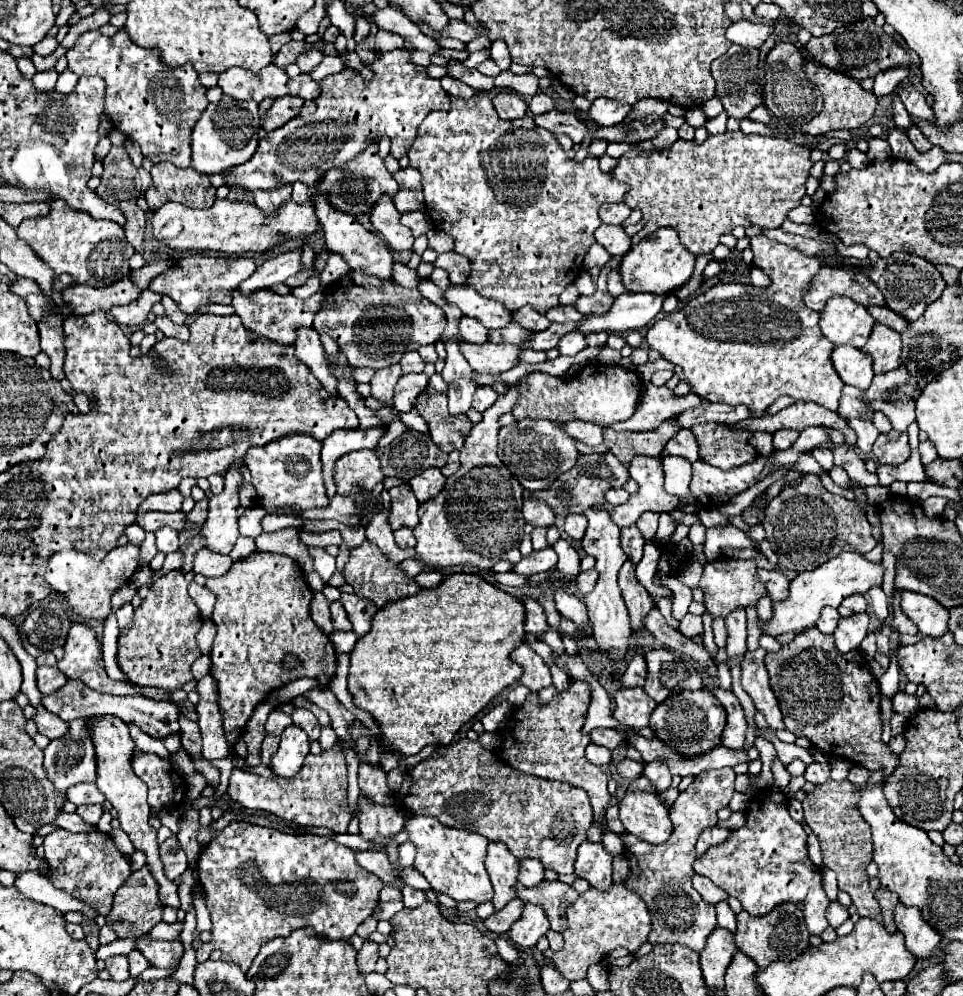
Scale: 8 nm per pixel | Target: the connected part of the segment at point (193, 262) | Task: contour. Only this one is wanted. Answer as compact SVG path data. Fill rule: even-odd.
M189 253L181 261L177 261L175 267L167 269L165 273L153 277L149 281L149 289L161 295L169 295L173 301L177 301L179 309L187 315L193 315L199 311L205 303L231 303L231 293L237 289L237 285L247 279L257 269L255 261L251 257L207 257L201 253Z

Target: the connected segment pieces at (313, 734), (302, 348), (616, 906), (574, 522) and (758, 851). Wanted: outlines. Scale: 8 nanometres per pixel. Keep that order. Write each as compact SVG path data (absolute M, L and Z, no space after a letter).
M295 709L295 711L291 713L291 717L293 717L293 723L299 725L299 727L301 727L313 741L319 739L321 725L319 725L317 717L315 717L309 709Z
M301 329L301 333L297 333L295 353L313 371L313 375L319 379L319 383L323 385L323 389L327 393L339 395L337 379L331 373L331 367L329 367L327 357L325 357L325 349L323 349L321 339L319 339L315 329Z
M613 883L607 891L591 887L581 893L579 899L567 909L567 929L563 931L565 945L553 955L555 967L569 979L585 979L587 967L599 963L613 949L625 947L635 953L647 939L651 931L651 913L637 893L633 893L625 883Z
M567 515L567 519L565 519L565 531L573 541L581 541L581 537L585 533L585 525L587 525L585 515Z
M771 787L761 789L751 795L749 805L747 805L747 821L741 829L733 831L731 837L721 843L713 845L701 859L693 863L695 873L709 877L717 887L721 887L727 895L733 895L741 901L743 909L751 915L765 915L769 913L775 905L783 901L795 901L801 905L805 923L809 927L811 935L821 935L829 923L825 919L825 909L829 905L829 899L821 887L821 871L815 867L809 857L807 857L807 833L801 827L801 823L793 821L789 811L787 811L787 797L781 791L773 791Z

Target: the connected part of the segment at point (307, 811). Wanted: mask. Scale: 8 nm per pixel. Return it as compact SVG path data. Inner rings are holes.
M339 745L321 755L307 755L301 771L287 779L265 779L243 769L233 769L227 793L245 809L267 811L301 827L327 827L335 833L345 833L349 819L355 815L347 805L347 765Z

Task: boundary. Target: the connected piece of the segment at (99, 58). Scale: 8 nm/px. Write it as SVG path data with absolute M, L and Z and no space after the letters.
M119 29L112 37L107 37L99 30L83 33L77 43L67 51L67 69L71 69L75 75L99 75L107 83L107 101L105 111L109 113L115 129L119 129L129 139L137 141L141 145L141 151L147 159L153 163L169 161L175 167L189 167L191 165L191 129L197 123L197 117L201 111L209 105L205 97L205 87L201 85L197 71L191 65L179 65L171 67L157 59L157 51L145 49L135 45L131 37L125 33L125 29Z

